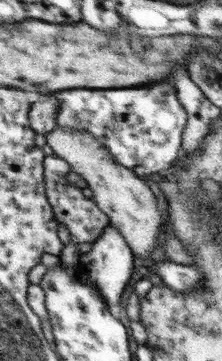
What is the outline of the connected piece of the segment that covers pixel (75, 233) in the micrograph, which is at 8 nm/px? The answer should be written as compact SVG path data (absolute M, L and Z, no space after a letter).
M55 154L47 156L44 164L46 193L54 208L55 216L58 217L58 224L67 229L73 242L96 243L98 237L112 225L110 216L99 208L93 198L85 198L85 194L81 192L82 188L70 183L71 164Z

